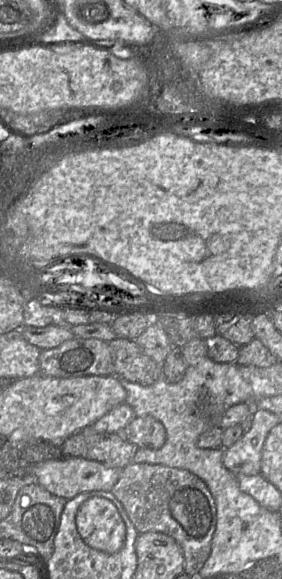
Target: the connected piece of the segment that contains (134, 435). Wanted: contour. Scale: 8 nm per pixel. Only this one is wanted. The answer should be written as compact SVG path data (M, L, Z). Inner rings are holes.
M135 417L121 432L115 432L115 433L121 434L123 439L143 449L159 449L166 442L165 427L161 422L152 417Z

